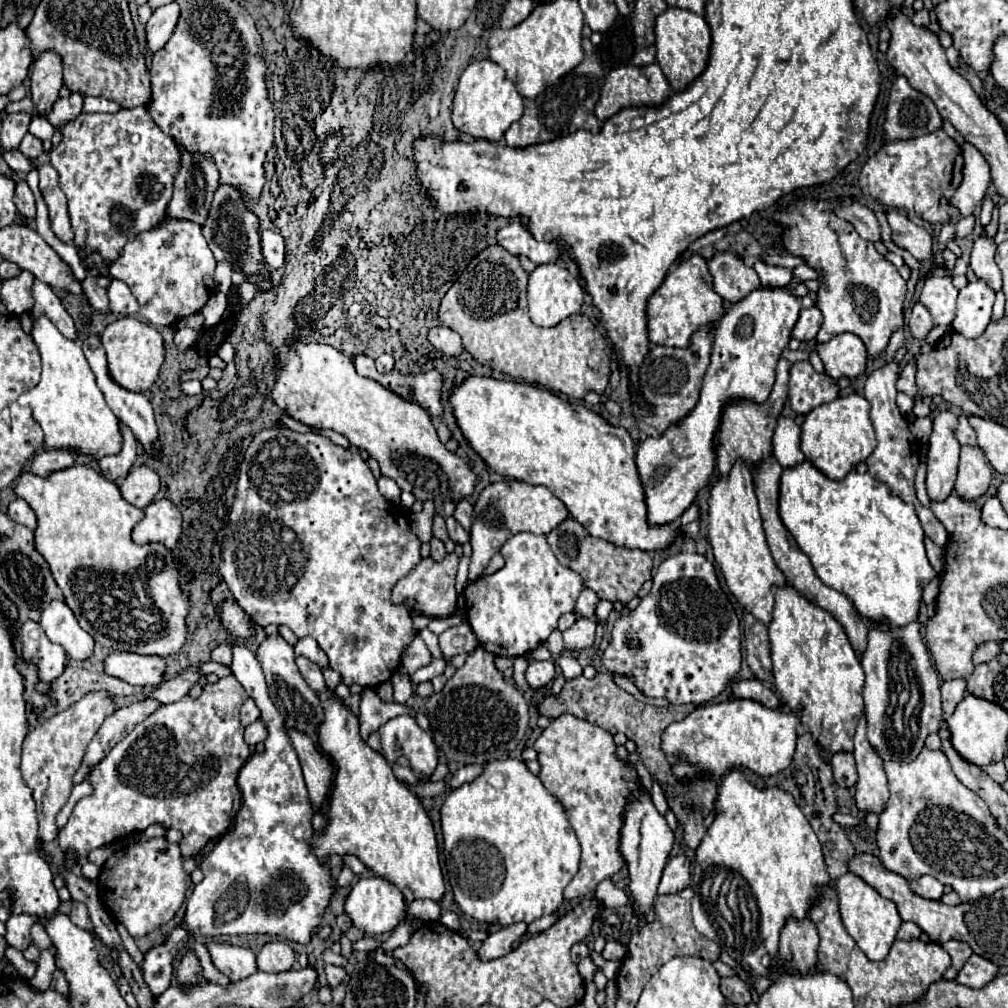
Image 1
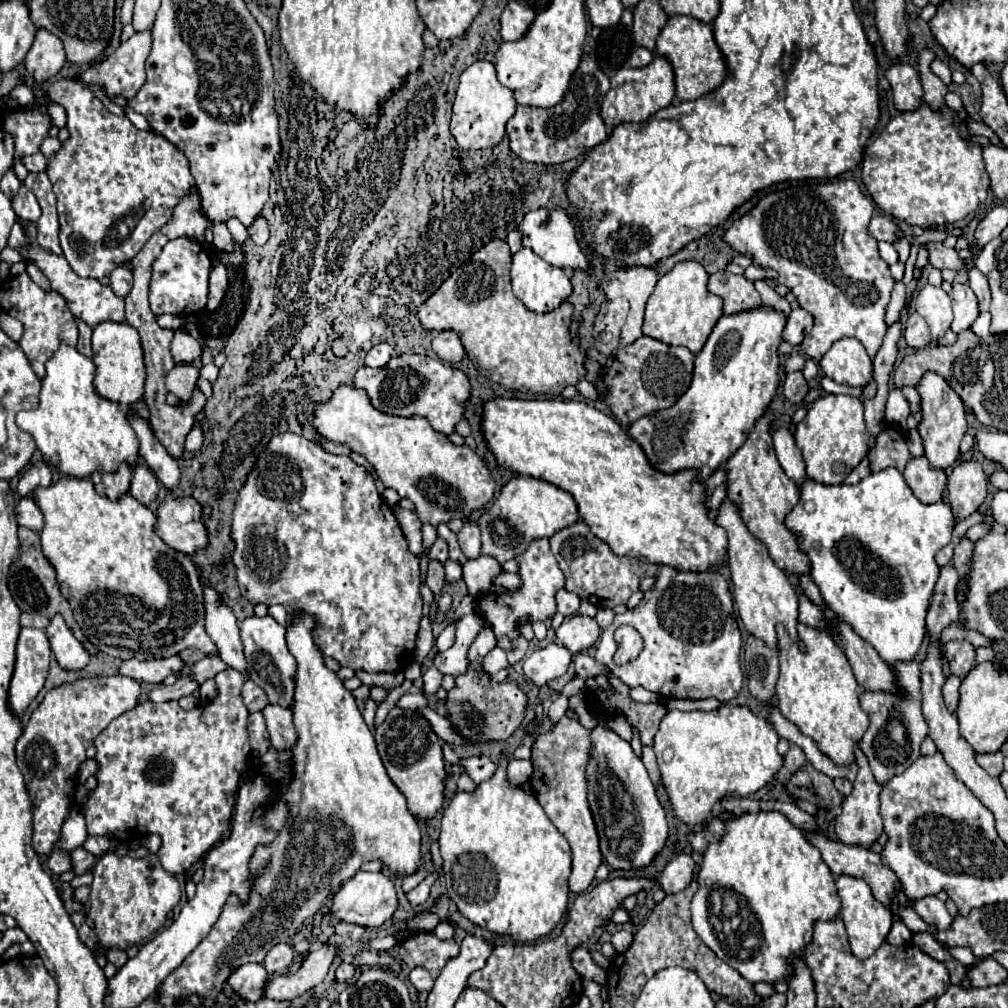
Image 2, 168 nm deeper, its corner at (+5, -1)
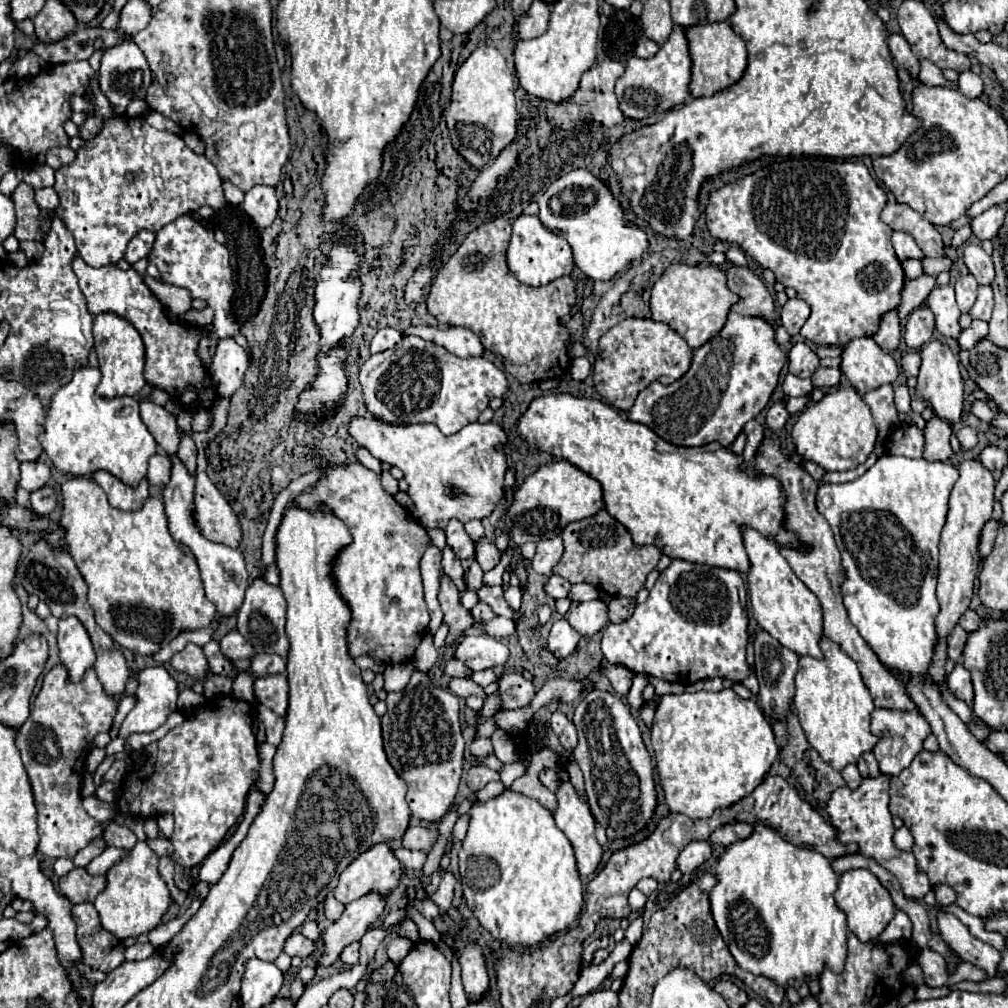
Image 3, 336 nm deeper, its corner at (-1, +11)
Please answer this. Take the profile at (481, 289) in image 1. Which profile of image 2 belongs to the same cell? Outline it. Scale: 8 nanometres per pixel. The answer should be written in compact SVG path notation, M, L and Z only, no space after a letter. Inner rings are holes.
M504 240L488 242L478 252L474 252L472 258L466 260L448 280L444 280L442 286L418 308L418 318L426 330L456 332L466 348L468 358L480 370L486 370L490 380L498 382L506 390L522 392L522 394L558 396L566 386L572 386L586 376L584 356L570 338L570 320L574 306L572 302L564 300L558 308L544 314L536 314L528 310L512 292L508 278L510 262L512 262L512 252Z

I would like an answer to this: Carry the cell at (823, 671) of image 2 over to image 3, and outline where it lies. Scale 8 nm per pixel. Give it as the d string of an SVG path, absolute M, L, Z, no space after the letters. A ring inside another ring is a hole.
M822 636L820 648L824 652L822 660L800 656L792 704L808 742L816 748L824 762L836 770L842 770L848 764L856 764L858 758L872 750L878 742L878 738L870 732L870 712L874 710L874 704L856 662L826 636Z

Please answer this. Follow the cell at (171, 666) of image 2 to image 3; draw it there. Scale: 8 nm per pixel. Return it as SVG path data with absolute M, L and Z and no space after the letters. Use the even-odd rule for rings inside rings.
M186 644L182 652L176 652L170 658L170 666L178 672L190 674L194 678L204 678L208 674L206 670L206 658L202 654L202 648L196 644Z

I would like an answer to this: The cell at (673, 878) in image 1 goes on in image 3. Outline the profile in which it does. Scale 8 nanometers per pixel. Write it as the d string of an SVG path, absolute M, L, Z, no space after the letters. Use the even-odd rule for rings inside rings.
M690 842L678 856L678 870L682 874L690 874L694 872L702 862L706 862L710 858L712 850L710 850L710 844L708 842Z

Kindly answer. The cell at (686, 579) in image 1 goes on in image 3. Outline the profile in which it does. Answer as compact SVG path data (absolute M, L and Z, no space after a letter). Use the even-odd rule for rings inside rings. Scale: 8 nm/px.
M672 560L650 590L648 600L638 604L630 618L618 624L610 622L602 630L604 658L610 664L622 664L636 674L656 676L666 682L694 684L706 678L728 678L732 682L742 682L746 676L750 676L750 668L746 664L748 612L744 604L740 604L740 586L744 588L744 582L736 570Z

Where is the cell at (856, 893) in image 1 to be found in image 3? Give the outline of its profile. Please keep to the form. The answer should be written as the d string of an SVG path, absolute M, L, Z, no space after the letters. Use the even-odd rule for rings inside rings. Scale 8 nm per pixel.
M864 868L844 872L840 876L838 890L836 890L834 898L836 898L838 906L848 916L850 932L854 932L860 942L870 942L870 940L878 938L882 934L882 930L888 926L888 922L892 920L894 912L896 912L896 906L890 898L890 892L880 884L880 880L870 870L864 870Z

